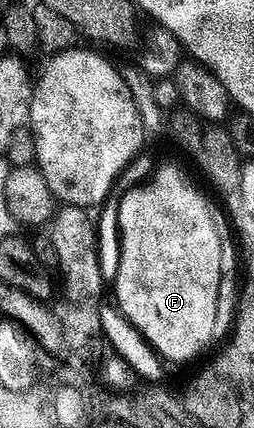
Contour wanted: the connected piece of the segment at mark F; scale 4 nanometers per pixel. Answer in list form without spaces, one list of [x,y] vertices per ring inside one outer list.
[[[162,164],[147,180],[125,191],[120,197],[120,205],[117,207],[117,223],[119,225],[120,262],[115,281],[120,284],[120,301],[124,301],[124,309],[128,309],[123,320],[127,322],[135,332],[139,333],[145,342],[152,344],[153,354],[168,353],[168,357],[184,357],[189,363],[196,361],[196,356],[213,344],[213,322],[215,303],[218,302],[219,267],[221,266],[222,247],[220,246],[222,234],[216,230],[216,221],[212,218],[212,209],[208,201],[188,182],[188,177],[176,165]]]

